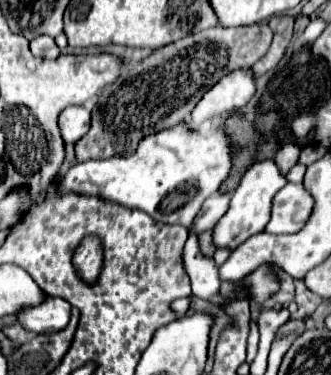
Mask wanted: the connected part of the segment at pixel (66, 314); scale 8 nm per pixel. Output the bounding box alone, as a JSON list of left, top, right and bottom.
[18,297,70,333]

